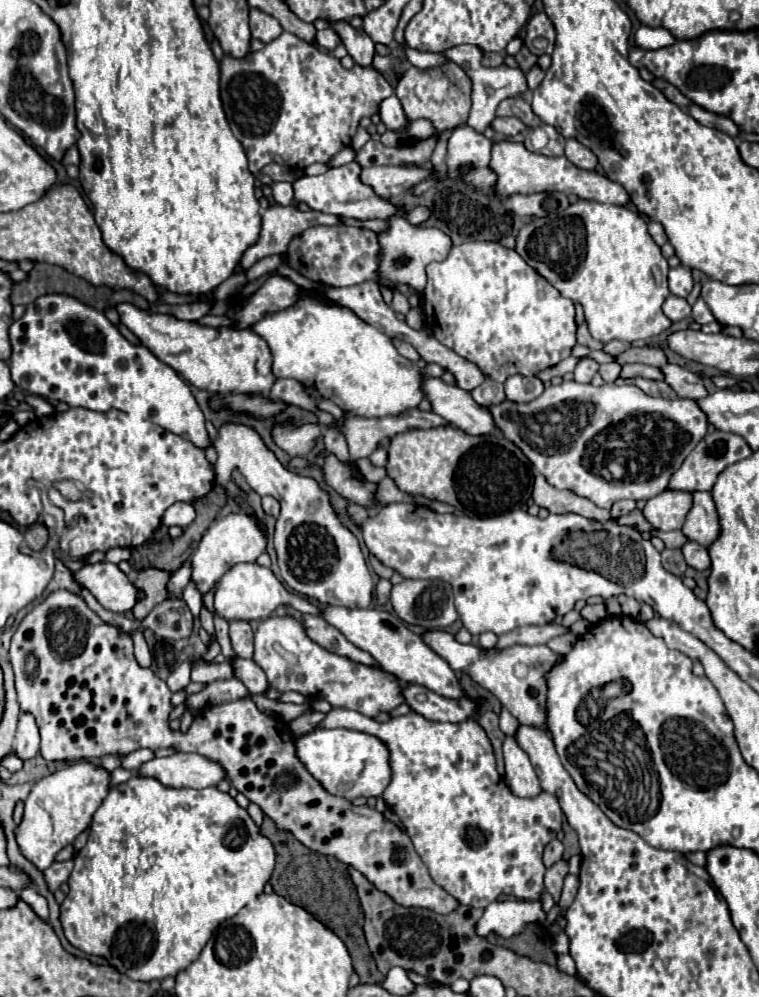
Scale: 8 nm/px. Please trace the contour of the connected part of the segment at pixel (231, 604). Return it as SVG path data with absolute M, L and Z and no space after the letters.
M237 563L217 583L215 611L217 611L217 615L221 615L227 621L267 619L279 605L291 605L305 615L323 615L323 609L319 605L309 603L297 594L287 593L287 589L275 577L275 573L269 567L261 567L259 563Z

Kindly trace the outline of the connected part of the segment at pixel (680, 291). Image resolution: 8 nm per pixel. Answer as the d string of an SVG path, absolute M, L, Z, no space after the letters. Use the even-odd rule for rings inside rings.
M679 265L675 269L669 271L669 289L673 295L677 297L687 297L693 289L693 277L691 277L691 269Z

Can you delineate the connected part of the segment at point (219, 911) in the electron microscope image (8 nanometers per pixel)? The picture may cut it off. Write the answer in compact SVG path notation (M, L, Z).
M133 773L133 777L121 785L111 787L109 795L105 797L105 803L97 809L93 815L91 831L87 845L75 855L75 867L69 877L69 893L65 901L61 903L61 923L65 929L65 937L69 943L87 955L97 955L107 959L111 965L117 967L123 975L135 981L151 981L151 979L165 979L169 975L177 975L181 969L185 969L197 955L201 953L201 947L209 941L213 935L213 929L223 923L225 919L237 915L237 911L247 905L251 899L255 899L265 883L271 877L271 871L275 867L275 847L273 843L261 835L259 827L247 813L247 809L239 807L237 801L229 795L219 791L217 787L207 787L207 789L175 789L175 787L165 787L161 781L155 777L141 777L139 773Z

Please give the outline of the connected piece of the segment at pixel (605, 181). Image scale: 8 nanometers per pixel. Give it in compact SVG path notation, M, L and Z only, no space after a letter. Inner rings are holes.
M499 139L493 143L491 151L491 169L497 173L495 195L513 195L513 193L537 193L537 191L561 191L565 195L577 195L579 199L599 201L599 203L615 203L627 205L631 203L629 193L623 185L611 181L609 177L597 171L585 171L575 167L567 157L545 157L539 153L531 153L523 147L523 143L511 143Z

